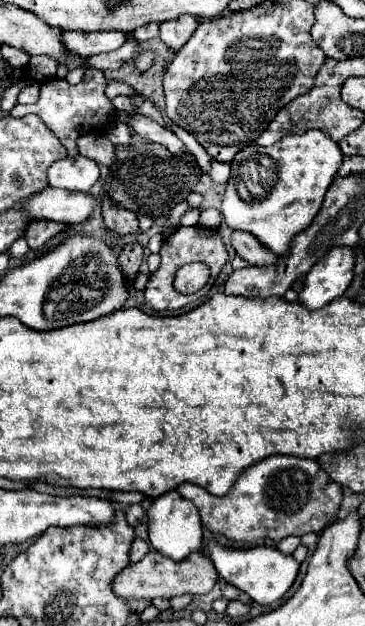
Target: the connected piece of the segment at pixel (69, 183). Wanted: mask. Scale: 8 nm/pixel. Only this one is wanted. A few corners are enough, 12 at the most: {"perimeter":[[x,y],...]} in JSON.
{"perimeter":[[93,159],[55,161],[47,179],[65,191],[89,191],[99,179]]}

